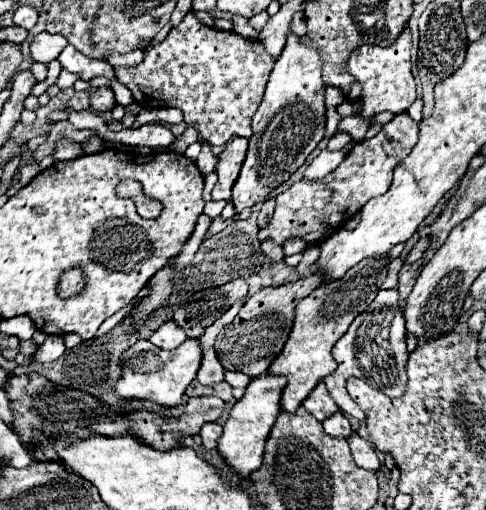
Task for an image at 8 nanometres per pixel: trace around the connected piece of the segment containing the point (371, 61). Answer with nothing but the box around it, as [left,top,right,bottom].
[347,27,415,117]

